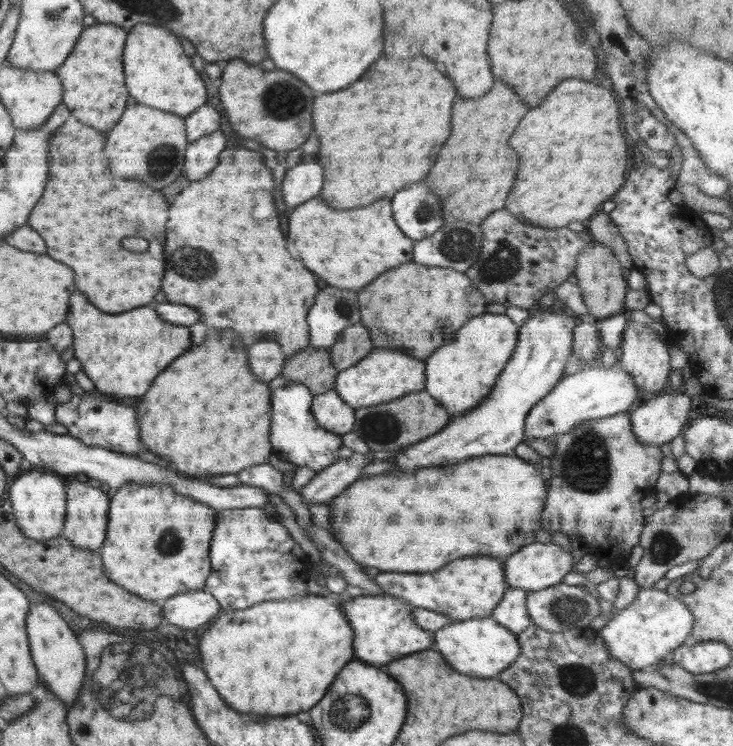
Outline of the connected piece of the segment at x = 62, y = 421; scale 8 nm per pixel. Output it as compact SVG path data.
M85 392L84 395L72 393L67 402L54 407L54 418L56 424L68 430L68 435L88 446L100 446L128 455L142 454L146 451L146 445L140 441L140 421L134 404L119 404L112 398L96 396L92 392Z

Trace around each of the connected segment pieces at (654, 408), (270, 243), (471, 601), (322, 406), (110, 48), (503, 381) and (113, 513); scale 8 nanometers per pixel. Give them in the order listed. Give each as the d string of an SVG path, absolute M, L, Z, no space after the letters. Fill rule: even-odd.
M681 389L673 394L658 394L652 398L637 403L631 411L630 423L632 423L632 433L636 435L638 441L650 445L660 445L670 443L684 428L684 424L689 423L690 408L696 408L697 400L693 400L689 395L686 395Z
M245 146L228 147L228 150L224 149L220 154L220 162L210 172L210 176L192 182L174 198L170 206L170 218L166 222L166 274L162 280L162 292L166 292L168 302L178 304L182 302L198 308L202 312L202 324L208 326L208 336L222 328L234 330L236 326L236 332L240 332L244 344L250 346L260 340L272 338L280 343L286 356L291 357L309 345L306 314L314 304L318 284L314 274L300 260L294 260L286 250L286 240L280 232L278 218L272 220L252 218L252 208L256 206L258 190L272 192L274 188L272 172L270 168L264 166L262 160L264 157L259 151L247 149Z
M478 556L478 558L460 558L456 562L450 562L448 566L430 572L430 574L386 574L380 572L374 579L380 586L384 595L400 596L408 600L414 606L436 610L446 617L450 617L450 622L454 620L468 620L470 618L490 617L494 607L500 602L504 593L509 588L504 581L504 560L498 558L488 558L488 556Z
M334 389L314 395L311 408L324 430L343 435L354 428L355 409L348 406Z
M96 22L82 31L72 53L54 70L64 87L62 102L72 117L96 130L110 132L128 106L130 94L126 90L123 69L126 41L127 31L117 24Z
M537 307L531 311L525 324L519 328L518 342L508 360L506 368L500 372L492 392L472 410L456 416L444 430L424 442L400 449L393 458L394 468L416 470L430 468L426 464L452 464L466 458L483 455L508 455L524 440L526 417L532 406L538 404L564 376L566 363L572 353L574 319L566 311L556 308Z
M124 483L110 501L108 533L98 550L104 574L124 589L161 603L177 594L205 589L212 570L209 548L218 513L174 491L172 485Z

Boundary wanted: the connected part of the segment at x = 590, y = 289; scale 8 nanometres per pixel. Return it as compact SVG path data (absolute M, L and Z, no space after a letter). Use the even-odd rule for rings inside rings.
M596 240L592 241L590 245L586 246L586 249L582 249L578 254L573 273L578 279L577 285L582 289L582 297L588 307L588 313L592 314L597 322L620 312L628 286L622 275L622 266L610 247Z

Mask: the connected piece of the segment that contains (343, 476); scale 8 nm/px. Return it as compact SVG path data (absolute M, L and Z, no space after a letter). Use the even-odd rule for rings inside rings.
M353 452L349 458L340 458L328 469L319 471L298 494L306 506L312 503L330 504L340 491L359 479L368 464L368 454Z

